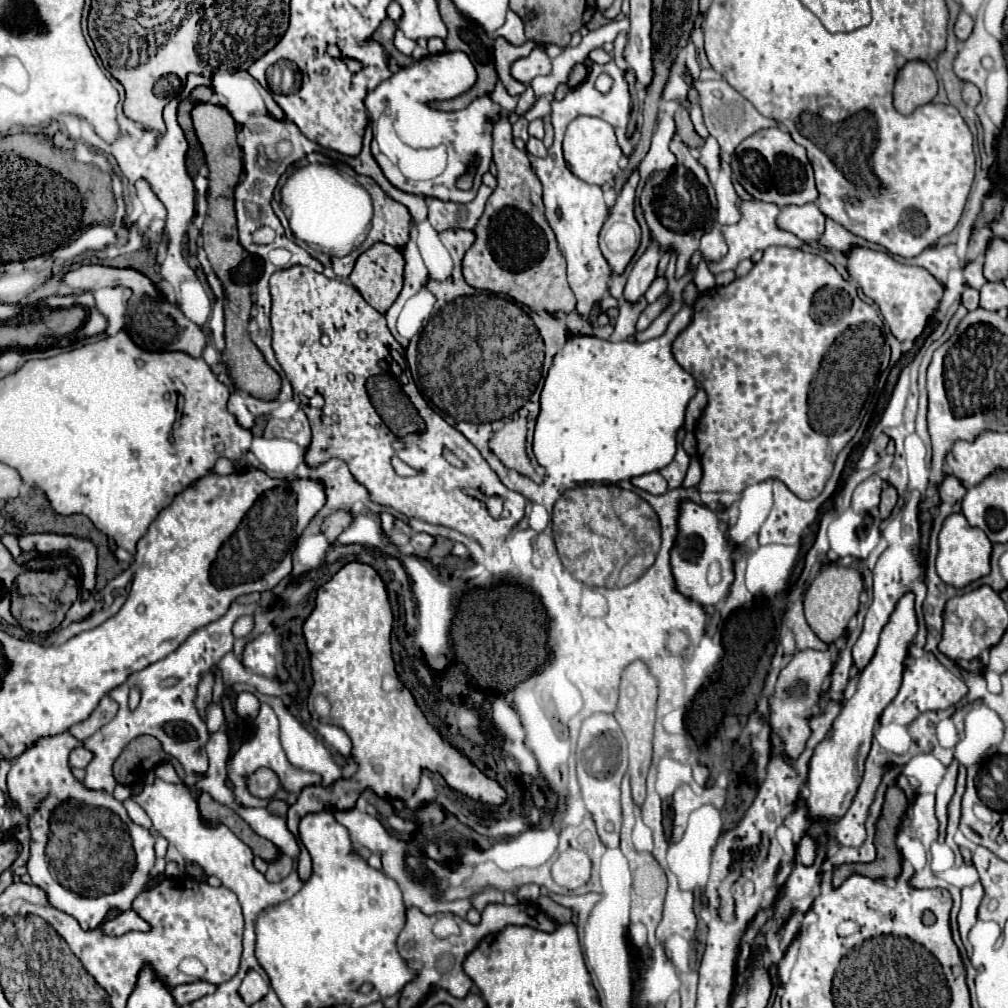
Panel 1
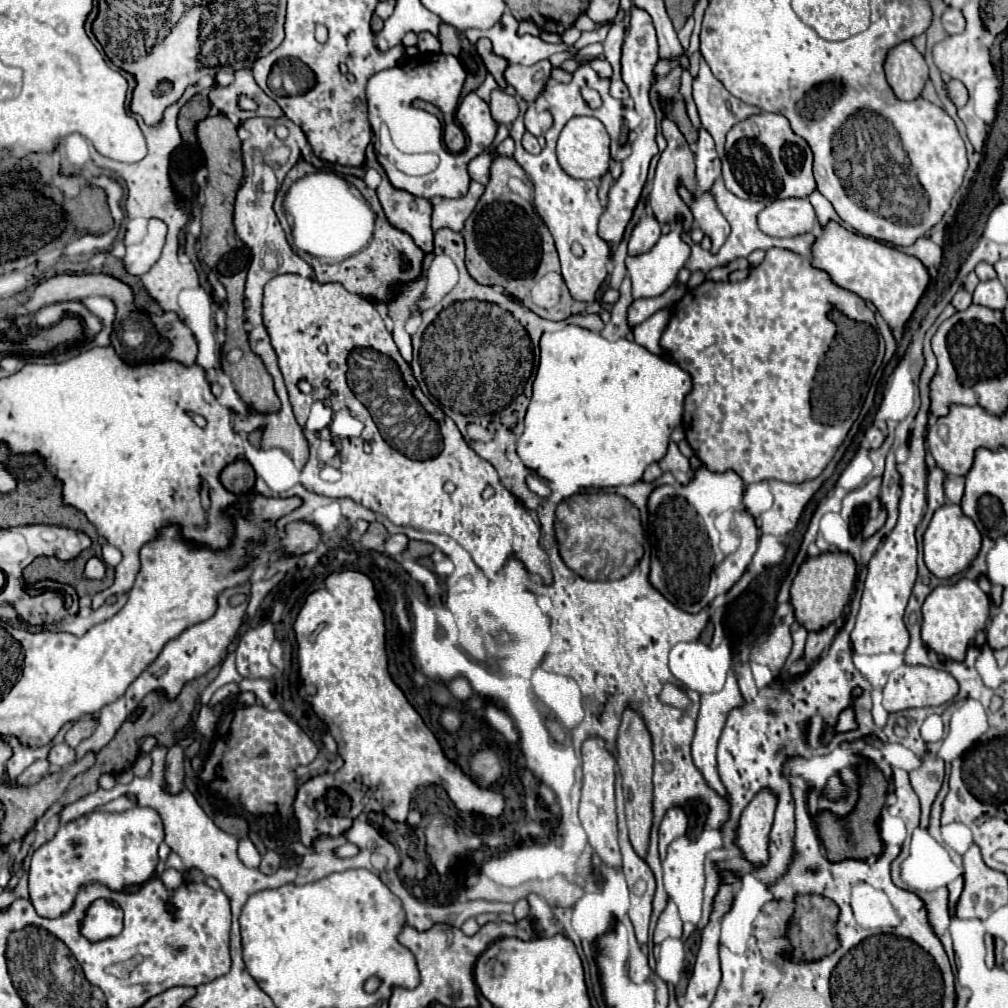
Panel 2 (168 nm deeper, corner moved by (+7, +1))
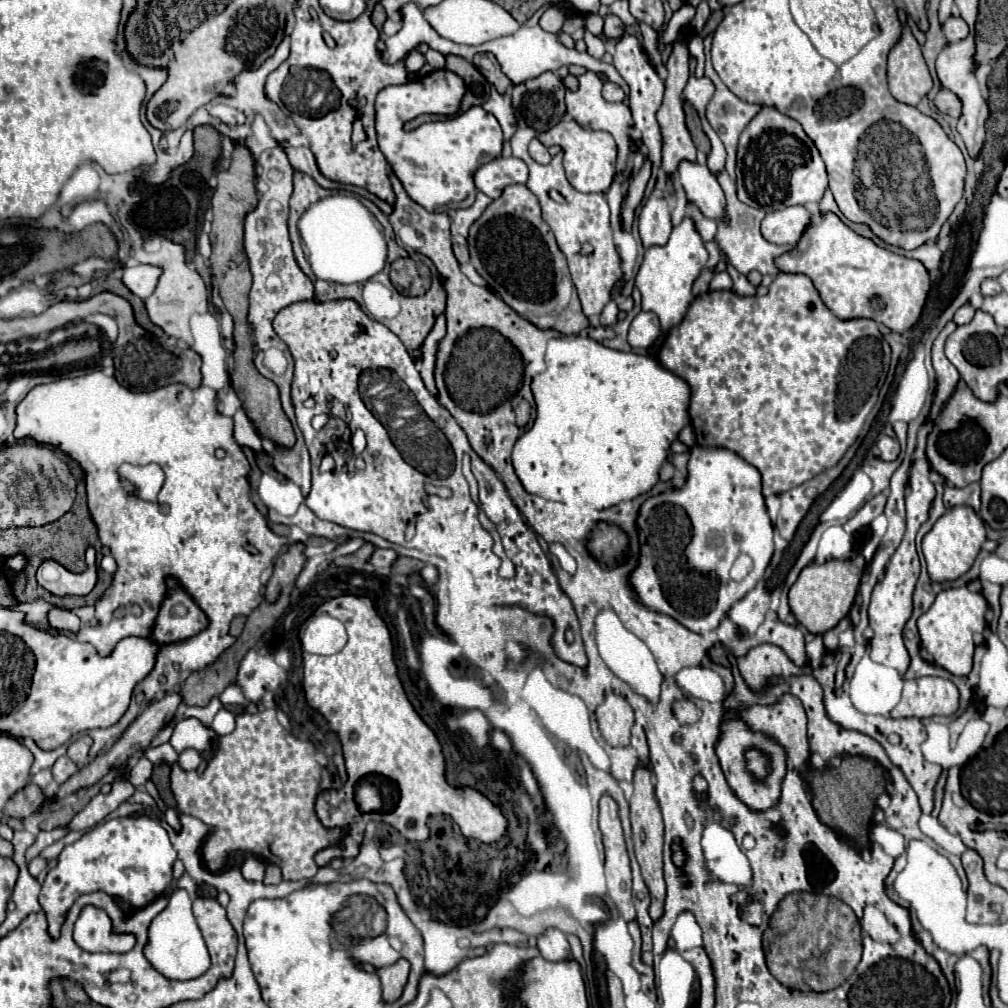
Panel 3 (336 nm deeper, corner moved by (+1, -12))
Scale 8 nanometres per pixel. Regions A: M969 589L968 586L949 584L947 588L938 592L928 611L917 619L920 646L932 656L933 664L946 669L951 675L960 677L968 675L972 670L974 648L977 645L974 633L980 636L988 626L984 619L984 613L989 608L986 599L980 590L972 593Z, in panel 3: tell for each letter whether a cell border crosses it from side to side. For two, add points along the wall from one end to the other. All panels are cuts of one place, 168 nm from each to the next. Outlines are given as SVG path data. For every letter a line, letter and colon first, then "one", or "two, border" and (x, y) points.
A: one

